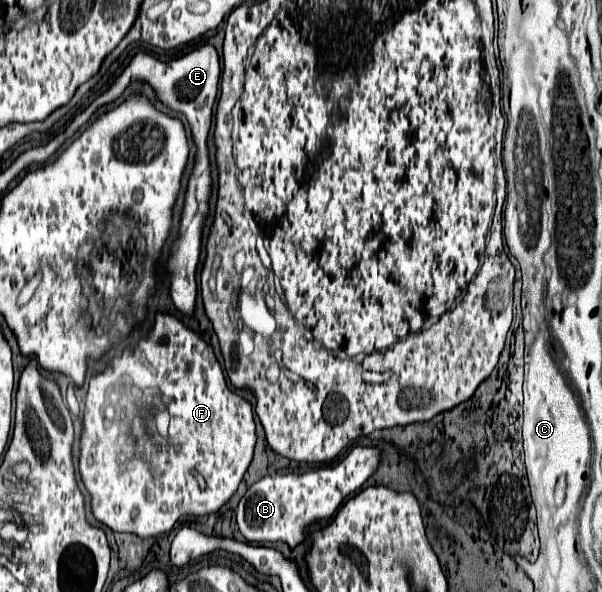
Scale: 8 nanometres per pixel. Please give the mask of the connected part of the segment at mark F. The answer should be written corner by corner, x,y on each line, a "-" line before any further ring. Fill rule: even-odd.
160,311
160,313
156,313
156,315
154,315
154,325
152,325
152,327
150,327
150,329
148,329
148,333
146,333
146,337
144,337
144,339
142,339
142,341
138,341
138,343
136,343
136,347
126,347
126,349
124,349
124,351
122,351
122,355
120,355
120,357
112,357
112,359
110,359
110,361
108,361
108,365
106,365
106,369
104,369
104,371
100,371
100,373
96,373
96,375
92,375
92,377
90,377
90,383
88,383
88,395
86,395
86,407
84,407
84,415
82,415
82,433
80,433
80,459
78,459
78,471
80,471
80,477
82,477
82,483
84,483
84,489
86,489
86,491
88,491
88,493
90,493
90,505
92,505
92,515
94,515
94,519
96,519
96,521
100,521
100,523
104,523
104,525
108,525
108,527
110,527
110,529
112,529
112,531
114,531
114,533
134,533
134,535
138,535
138,537
142,537
142,539
148,539
148,537
156,537
156,535
162,535
162,533
169,533
169,532
170,532
170,531
172,531
172,530
173,530
173,527
174,527
174,525
176,525
176,521
180,521
180,519
182,519
182,517
184,517
184,515
194,515
194,517
204,517
204,515
210,515
210,513
216,513
216,511
220,511
220,507
222,507
222,505
226,505
226,503
228,503
228,501
230,501
230,497
232,497
232,495
234,495
234,493
236,493
236,489
238,489
238,485
240,485
240,481
242,481
242,477
244,477
244,473
246,473
246,471
248,471
248,467
250,467
250,463
252,463
252,457
254,457
254,447
256,447
256,423
254,423
254,409
252,409
252,403
250,403
250,401
246,401
246,399
244,399
244,397
242,397
242,395
238,395
238,393
234,393
234,391
232,391
232,389
228,389
228,383
226,383
226,377
225,377
225,373
224,373
224,370
223,370
223,369
222,369
222,367
221,367
221,365
220,365
220,363
218,363
218,359
216,359
216,353
214,353
214,349
212,349
212,345
208,345
208,343
206,343
206,341
204,341
204,339
202,339
202,337
200,337
200,333
198,333
198,331
194,331
194,329
190,329
190,327
188,327
188,325
184,325
184,323
182,323
182,321
180,321
180,319
178,319
178,317
176,317
176,315
170,315
170,313
162,313
162,311
-
146,395
156,395
156,397
160,397
160,399
162,399
162,401
164,401
164,405
166,405
166,409
168,409
168,413
170,413
170,445
168,445
168,447
166,447
166,449
164,449
164,453
160,453
160,451
158,451
158,449
154,449
154,447
152,447
152,443
150,443
150,439
148,439
148,437
146,437
146,433
144,433
144,427
142,427
142,421
140,421
140,419
138,419
138,417
136,417
136,413
134,413
134,411
136,411
136,409
134,409
134,405
132,405
132,399
134,399
134,397
136,397
136,399
138,399
138,397
146,397
-
140,451
142,451
142,457
134,457
134,465
130,465
130,459
132,459
132,457
130,457
130,453
140,453

